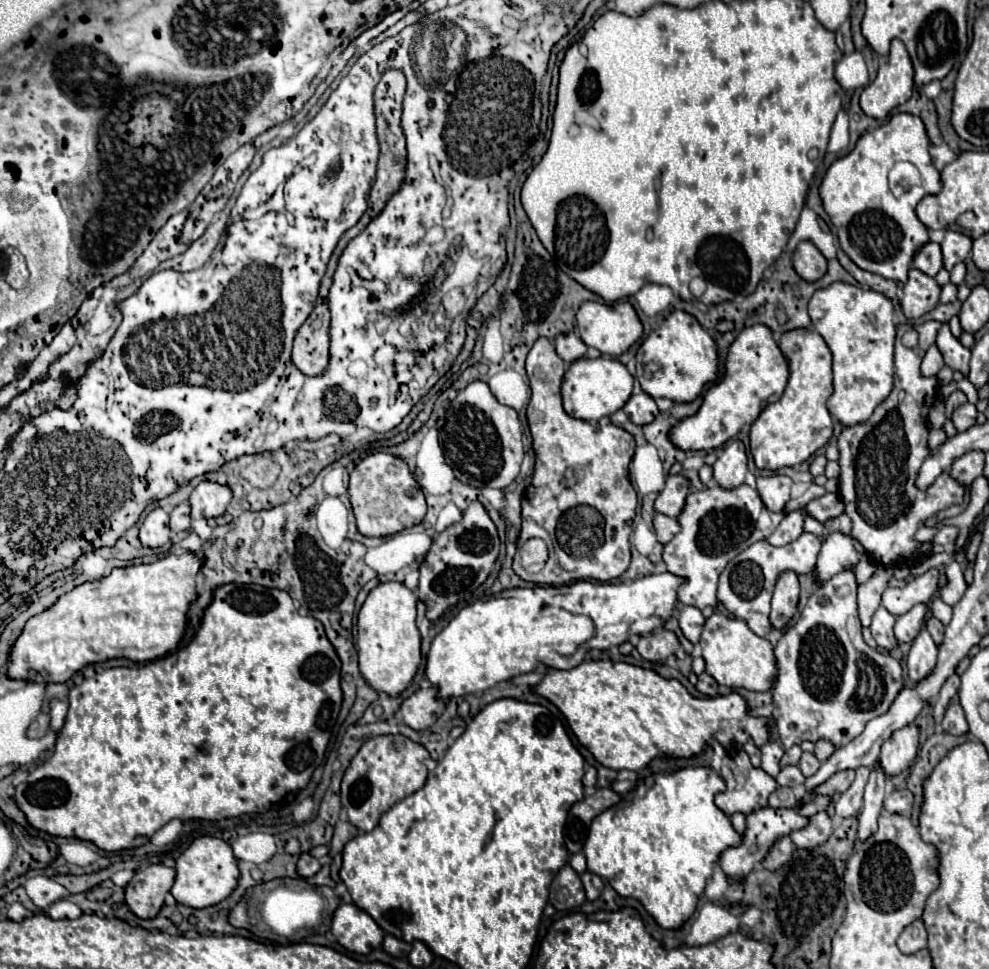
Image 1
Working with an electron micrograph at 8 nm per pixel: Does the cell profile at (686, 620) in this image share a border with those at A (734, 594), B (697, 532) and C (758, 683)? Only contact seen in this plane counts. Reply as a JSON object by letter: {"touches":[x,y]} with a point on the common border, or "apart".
{"A":"apart","B":{"touches":[693,605]},"C":{"touches":[702,632]}}

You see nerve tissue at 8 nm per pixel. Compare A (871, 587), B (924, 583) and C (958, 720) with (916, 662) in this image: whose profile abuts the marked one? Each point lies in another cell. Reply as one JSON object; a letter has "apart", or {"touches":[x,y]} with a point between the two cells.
{"A":"apart","B":"apart","C":"apart"}

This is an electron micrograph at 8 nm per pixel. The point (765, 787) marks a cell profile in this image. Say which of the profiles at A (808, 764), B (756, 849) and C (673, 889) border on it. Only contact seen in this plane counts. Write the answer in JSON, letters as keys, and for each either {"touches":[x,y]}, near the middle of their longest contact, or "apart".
{"A":"apart","B":{"touches":[756,810]},"C":{"touches":[719,793]}}

